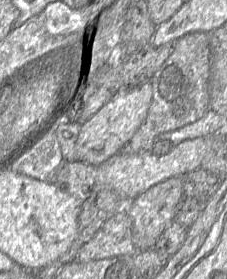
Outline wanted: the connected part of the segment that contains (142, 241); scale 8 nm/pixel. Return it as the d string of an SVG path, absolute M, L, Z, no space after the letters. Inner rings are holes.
M174 177L152 186L128 202L124 209L132 221L132 239L137 252L155 247L166 228L175 220L175 215L183 198L183 180L181 177Z

